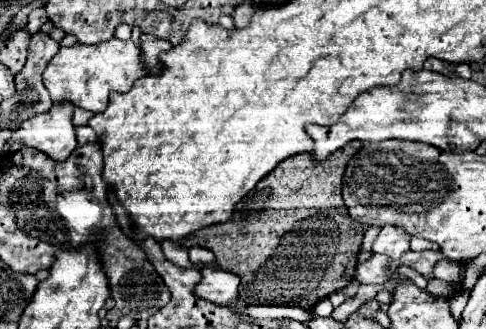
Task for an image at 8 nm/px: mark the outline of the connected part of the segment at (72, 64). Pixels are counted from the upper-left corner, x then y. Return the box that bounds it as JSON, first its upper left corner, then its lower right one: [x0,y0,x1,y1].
[44,39,150,113]

